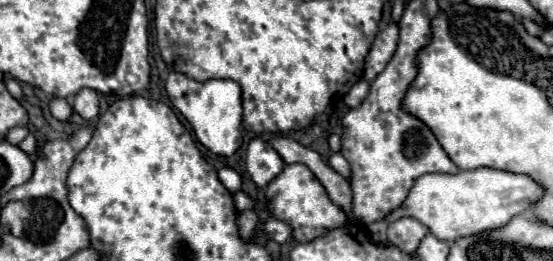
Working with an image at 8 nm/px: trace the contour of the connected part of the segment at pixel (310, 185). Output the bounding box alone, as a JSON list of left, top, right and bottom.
[266,165,346,243]

